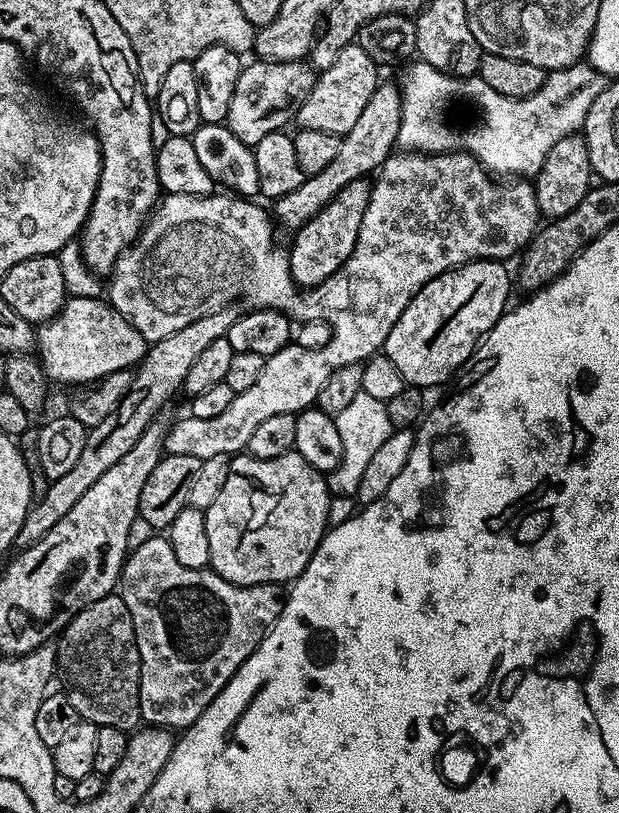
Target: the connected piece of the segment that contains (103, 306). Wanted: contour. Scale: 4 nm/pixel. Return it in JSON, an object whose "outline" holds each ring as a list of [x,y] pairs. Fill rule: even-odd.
{"outline":[[[68,296],[65,299],[56,316],[39,325],[34,344],[38,349],[40,367],[43,368],[44,375],[49,381],[57,380],[60,384],[84,384],[83,386],[99,382],[112,372],[135,369],[150,347],[149,341],[144,340],[142,334],[138,334],[138,330],[134,330],[134,326],[130,326],[130,322],[122,318],[122,314],[113,312],[112,305],[107,299],[74,296]]]}

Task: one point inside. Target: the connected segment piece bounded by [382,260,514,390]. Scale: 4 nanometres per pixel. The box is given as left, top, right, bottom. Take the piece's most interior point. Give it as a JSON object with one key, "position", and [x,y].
{"position":[438,332]}

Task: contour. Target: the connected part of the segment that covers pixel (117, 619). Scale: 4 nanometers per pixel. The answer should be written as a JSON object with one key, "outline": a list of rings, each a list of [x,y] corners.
{"outline":[[[113,594],[98,598],[98,602],[86,606],[86,610],[82,610],[72,619],[58,637],[56,662],[59,675],[64,675],[64,680],[68,683],[66,694],[81,720],[89,720],[97,728],[114,726],[127,733],[141,727],[140,655],[134,634],[134,622],[130,618],[130,610],[126,610],[123,596]]]}

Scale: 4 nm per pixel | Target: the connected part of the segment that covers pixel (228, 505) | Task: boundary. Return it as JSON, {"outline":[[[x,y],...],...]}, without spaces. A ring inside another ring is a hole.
{"outline":[[[295,450],[278,458],[233,455],[228,462],[226,482],[222,482],[222,490],[218,490],[218,498],[204,509],[206,538],[210,541],[208,562],[212,571],[235,584],[284,586],[298,579],[330,527],[328,511],[332,499],[325,473],[310,466],[310,462]]]}

